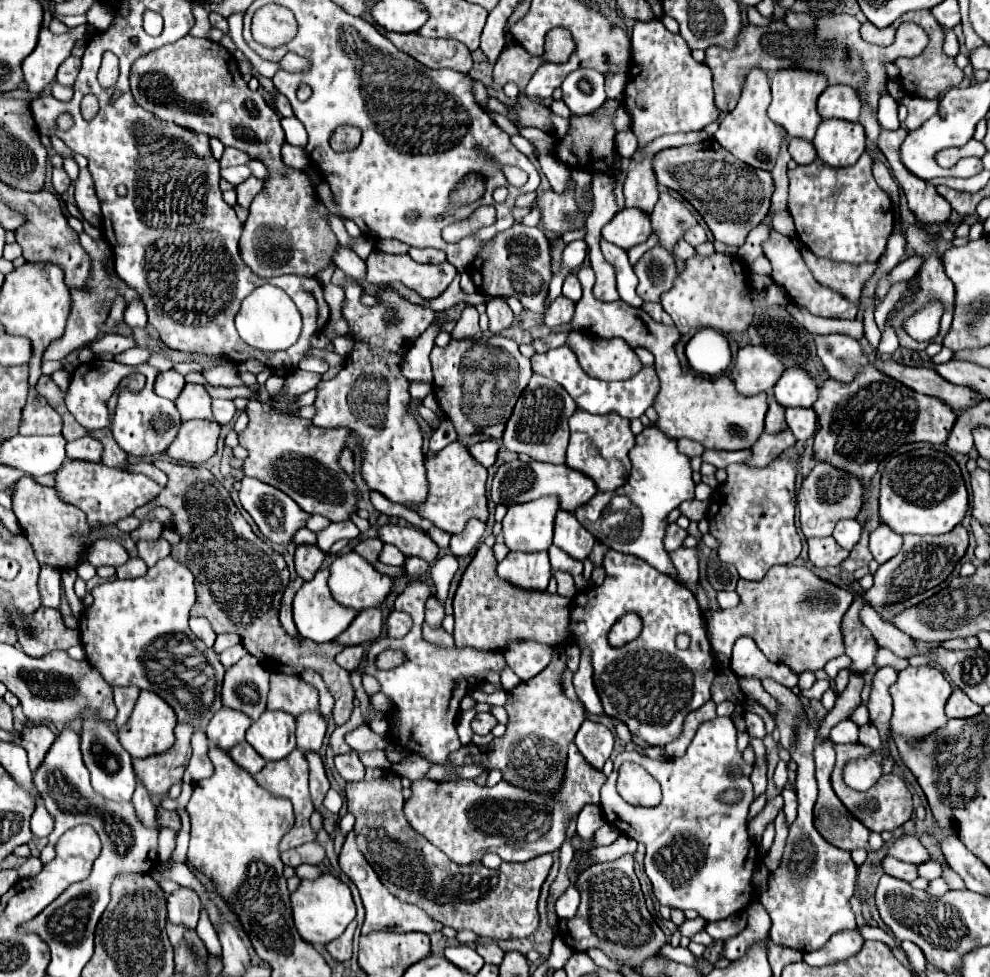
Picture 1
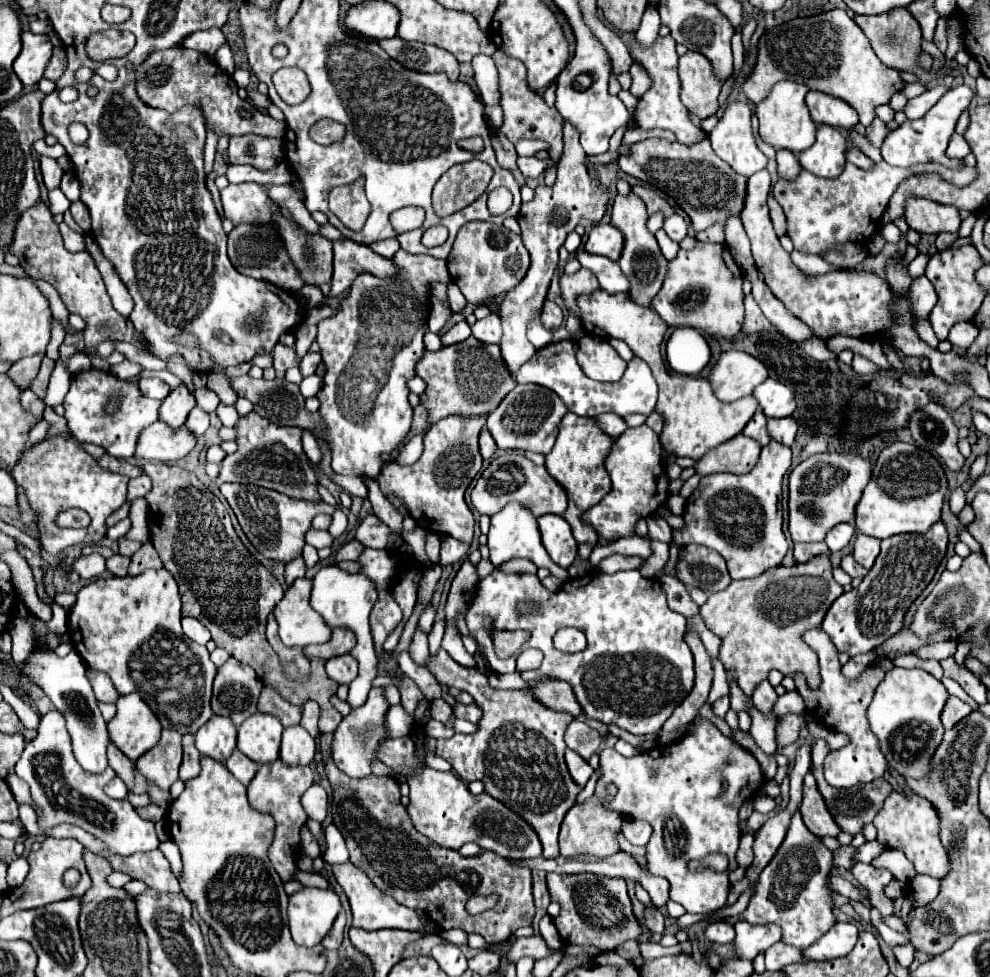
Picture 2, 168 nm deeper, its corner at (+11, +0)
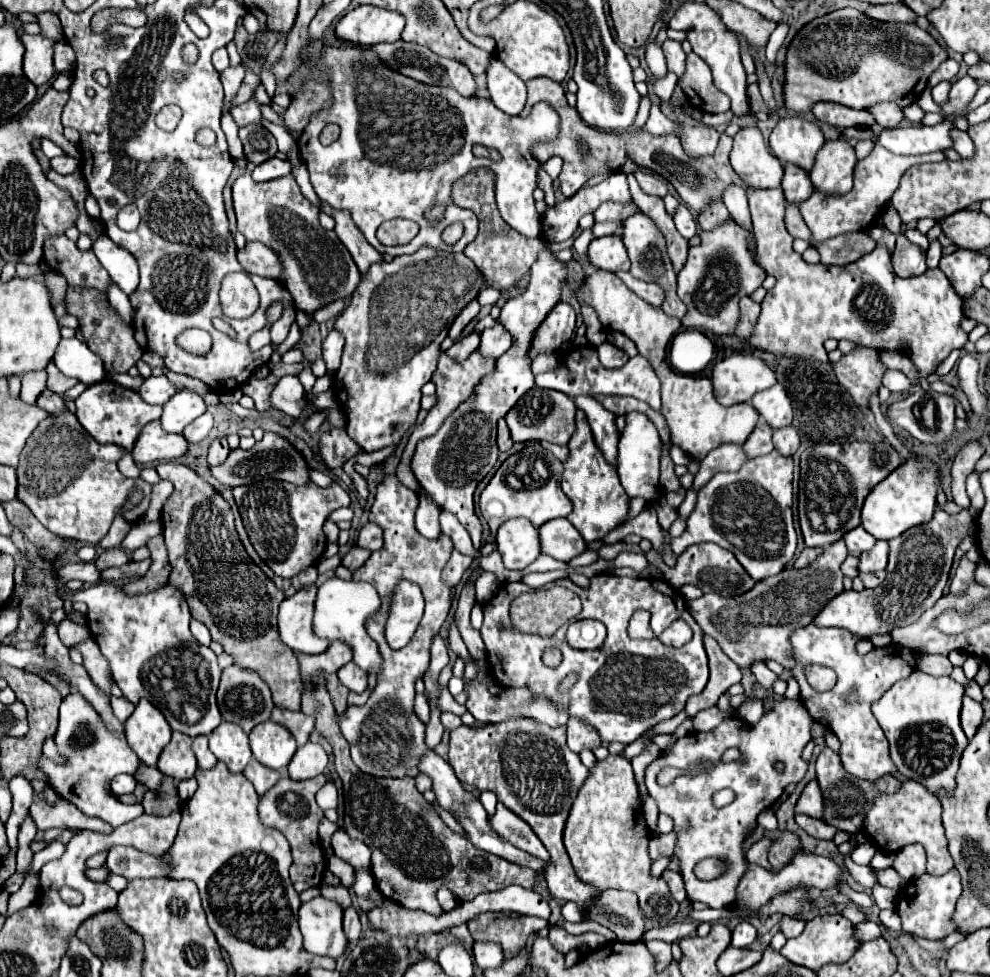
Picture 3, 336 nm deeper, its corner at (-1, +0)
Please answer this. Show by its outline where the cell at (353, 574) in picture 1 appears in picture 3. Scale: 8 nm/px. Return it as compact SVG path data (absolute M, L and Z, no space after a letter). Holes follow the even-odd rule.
M332 577L324 585L318 587L312 629L322 639L346 643L352 649L352 655L354 655L352 661L360 669L364 669L364 671L368 671L370 667L378 669L382 663L382 657L378 653L376 641L370 639L370 635L366 633L366 619L378 607L380 607L380 597L370 583L354 583L354 581L342 581L338 577Z

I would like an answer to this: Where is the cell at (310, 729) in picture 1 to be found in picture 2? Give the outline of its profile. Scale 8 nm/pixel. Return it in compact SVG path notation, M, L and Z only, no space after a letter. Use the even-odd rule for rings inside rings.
M286 727L282 733L280 757L288 765L308 765L314 759L316 743L304 727Z

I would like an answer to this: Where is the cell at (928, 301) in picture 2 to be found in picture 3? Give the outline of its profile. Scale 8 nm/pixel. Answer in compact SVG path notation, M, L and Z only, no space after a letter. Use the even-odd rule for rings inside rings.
M748 189L748 201L750 201L750 213L754 223L754 237L756 237L756 259L758 265L768 273L776 277L774 289L770 289L762 301L762 313L754 325L752 335L746 339L750 347L774 353L774 355L804 355L814 357L818 361L826 361L824 341L826 339L848 339L856 345L872 347L872 349L890 349L890 351L902 351L906 353L922 377L936 373L936 369L942 365L942 361L950 355L954 349L962 349L962 345L968 341L968 335L958 327L964 313L962 313L962 299L954 295L954 287L950 287L946 275L942 275L940 269L928 269L924 275L902 279L894 273L892 261L890 261L890 249L886 245L876 245L876 249L864 257L860 257L854 263L848 263L844 267L836 265L808 265L794 249L792 249L792 237L788 235L784 227L784 193L780 189L768 189L768 191L754 191ZM878 285L880 291L884 291L884 301L890 303L890 325L876 327L874 323L868 323L856 309L854 299L862 293L864 287Z

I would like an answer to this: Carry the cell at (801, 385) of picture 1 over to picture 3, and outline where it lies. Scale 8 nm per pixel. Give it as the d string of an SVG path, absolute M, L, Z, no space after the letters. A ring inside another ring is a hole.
M776 383L774 387L754 395L752 399L752 405L754 409L758 409L760 417L772 427L772 429L778 429L778 427L786 427L792 423L794 419L794 409L792 409L792 401L790 397L786 395L786 389Z

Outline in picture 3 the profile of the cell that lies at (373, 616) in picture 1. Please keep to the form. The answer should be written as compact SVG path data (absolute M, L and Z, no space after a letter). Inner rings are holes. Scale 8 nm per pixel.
M330 643L330 647L320 655L302 655L298 653L300 675L304 685L324 685L326 679L336 673L340 667L352 661L352 651L344 643Z

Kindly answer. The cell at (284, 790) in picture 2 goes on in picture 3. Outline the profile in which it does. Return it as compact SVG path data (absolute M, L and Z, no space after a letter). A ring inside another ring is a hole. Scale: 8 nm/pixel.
M318 775L308 781L300 781L300 783L292 781L290 777L282 777L266 795L262 795L260 805L258 805L262 825L278 829L288 839L288 843L292 847L294 863L290 867L290 879L298 893L302 893L310 887L322 885L322 877L326 871L326 855L322 853L320 839L318 839L318 823L324 817L324 813L314 799L316 791L324 783L326 783L324 775Z

